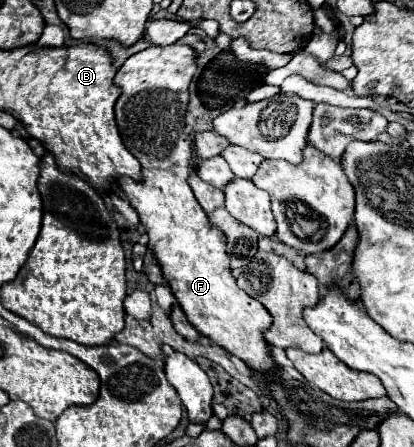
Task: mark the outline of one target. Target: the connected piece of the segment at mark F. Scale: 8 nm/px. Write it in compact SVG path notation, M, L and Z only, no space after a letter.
M172 43L166 47L148 47L124 61L114 77L114 85L122 89L122 95L116 101L116 123L122 135L126 149L142 163L144 179L140 183L120 177L120 187L128 197L130 205L136 209L140 223L146 227L150 237L148 247L156 255L164 279L168 281L178 305L182 307L186 319L194 325L194 329L208 337L214 345L222 347L230 355L242 359L250 369L258 373L270 373L276 367L276 361L270 353L270 347L264 339L264 331L272 325L272 317L262 303L246 295L236 285L236 279L230 275L230 257L226 253L226 237L218 227L210 227L208 215L202 211L194 193L188 185L188 175L192 171L192 137L184 133L184 115L188 103L188 85L196 71L196 53L192 47L182 43Z

